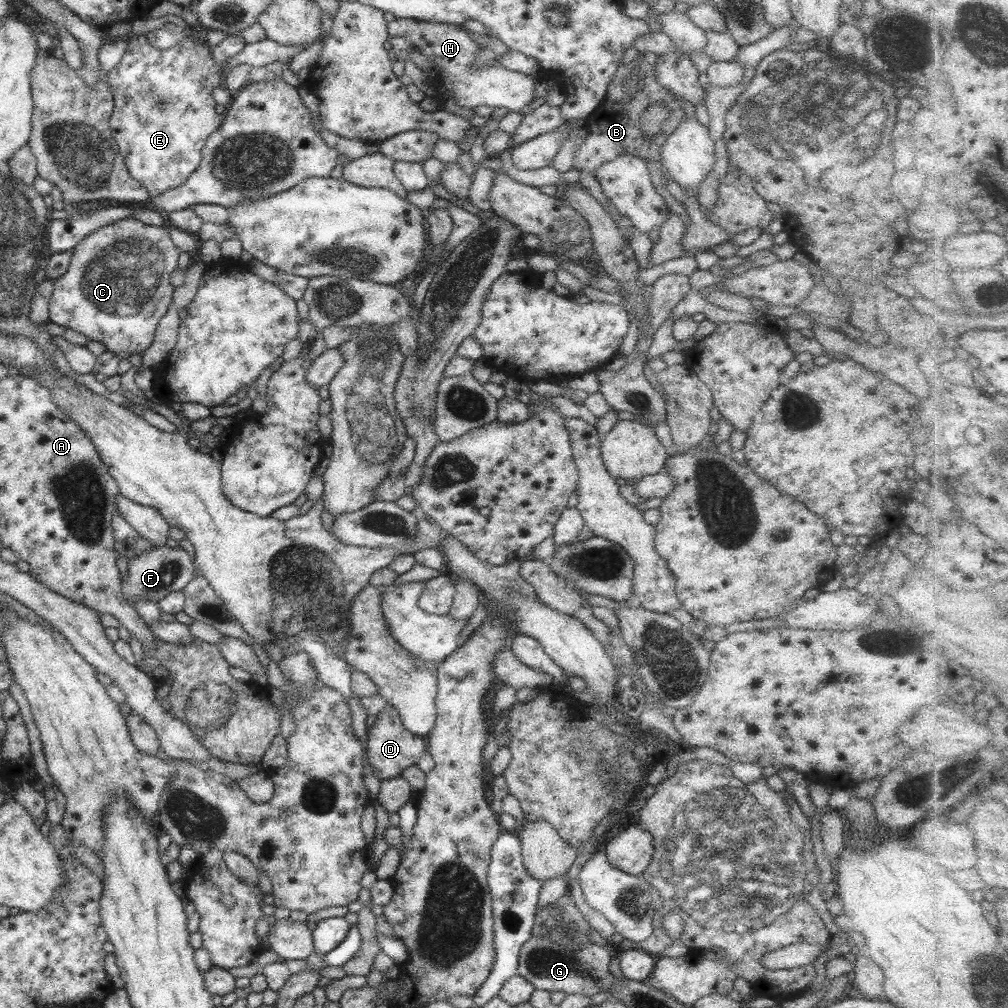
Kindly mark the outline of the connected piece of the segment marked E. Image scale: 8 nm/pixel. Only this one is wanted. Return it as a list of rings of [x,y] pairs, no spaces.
[[[189,26],[184,32],[187,38],[169,50],[157,50],[150,46],[147,40],[148,33],[140,35],[131,34],[130,37],[133,38],[127,42],[127,50],[123,55],[122,61],[116,68],[106,73],[108,85],[110,85],[110,91],[112,91],[112,98],[114,99],[114,111],[109,121],[109,128],[118,144],[118,150],[122,152],[122,156],[124,156],[124,160],[126,160],[128,172],[130,172],[134,180],[138,180],[138,182],[148,190],[149,196],[160,196],[162,192],[166,192],[170,190],[170,188],[178,188],[178,185],[184,184],[194,170],[198,168],[198,164],[200,164],[202,160],[202,148],[204,148],[206,140],[208,140],[208,137],[210,137],[225,120],[224,114],[220,115],[216,112],[217,103],[212,96],[214,88],[224,86],[223,69],[222,66],[212,61],[213,55],[210,46],[196,36],[195,30],[196,29],[190,28]]]

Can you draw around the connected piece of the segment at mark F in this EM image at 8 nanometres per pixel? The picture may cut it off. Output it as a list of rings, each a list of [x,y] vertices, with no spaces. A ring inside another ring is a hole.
[[[162,547],[144,551],[128,560],[126,577],[122,578],[121,594],[131,603],[131,599],[148,600],[158,603],[168,594],[183,591],[183,588],[195,577],[195,560],[182,548]]]

